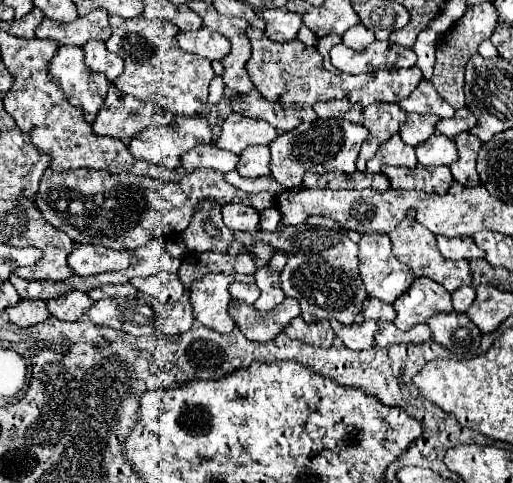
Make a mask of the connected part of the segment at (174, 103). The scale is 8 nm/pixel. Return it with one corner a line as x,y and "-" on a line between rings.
111,17
109,25
113,29
107,39
107,49
115,51
125,61
125,71
113,81
113,85
141,101
157,103
159,107
171,111
173,115
197,115
207,103
209,83
215,77
211,61
185,53
179,49
175,35
177,27
167,19
123,19

